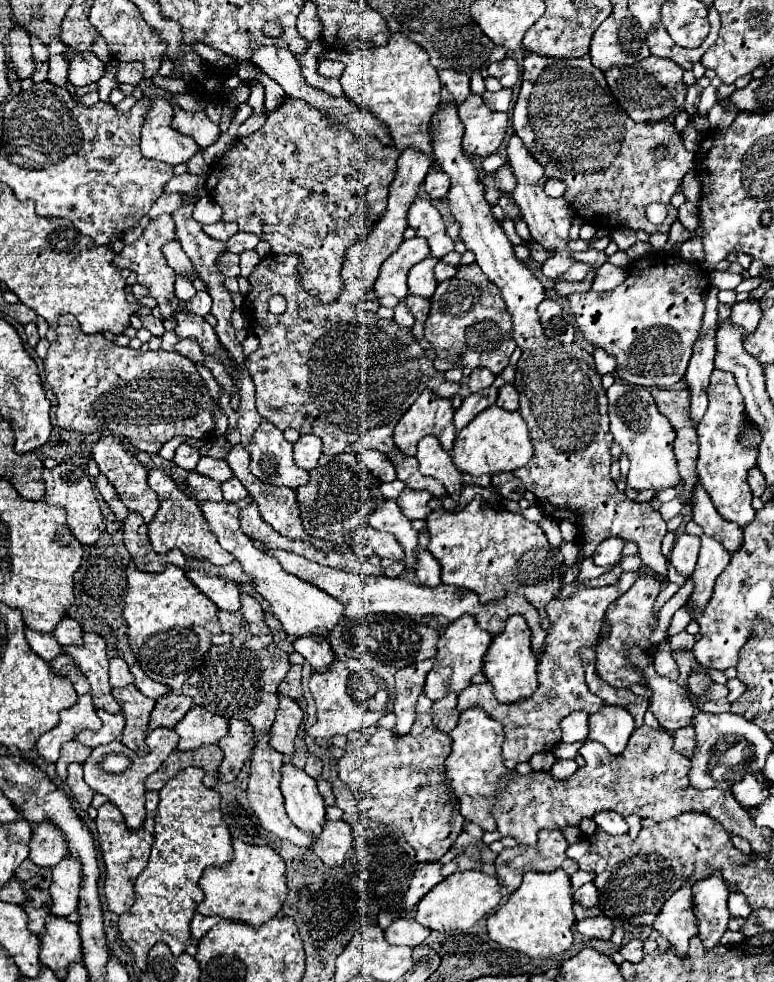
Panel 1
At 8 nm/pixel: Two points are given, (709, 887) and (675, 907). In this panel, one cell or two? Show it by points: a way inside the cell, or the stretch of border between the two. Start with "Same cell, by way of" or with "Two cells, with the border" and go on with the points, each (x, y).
Two cells, with the border (696, 881), (696, 884), (694, 884), (692, 892), (695, 906), (696, 924), (698, 925), (698, 935)

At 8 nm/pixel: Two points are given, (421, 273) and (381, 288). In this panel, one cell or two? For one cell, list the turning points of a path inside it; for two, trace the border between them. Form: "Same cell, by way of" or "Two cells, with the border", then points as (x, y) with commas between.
Two cells, with the border (409, 295), (407, 285), (408, 272), (412, 269), (412, 266), (419, 264), (424, 258), (428, 258), (431, 255)

